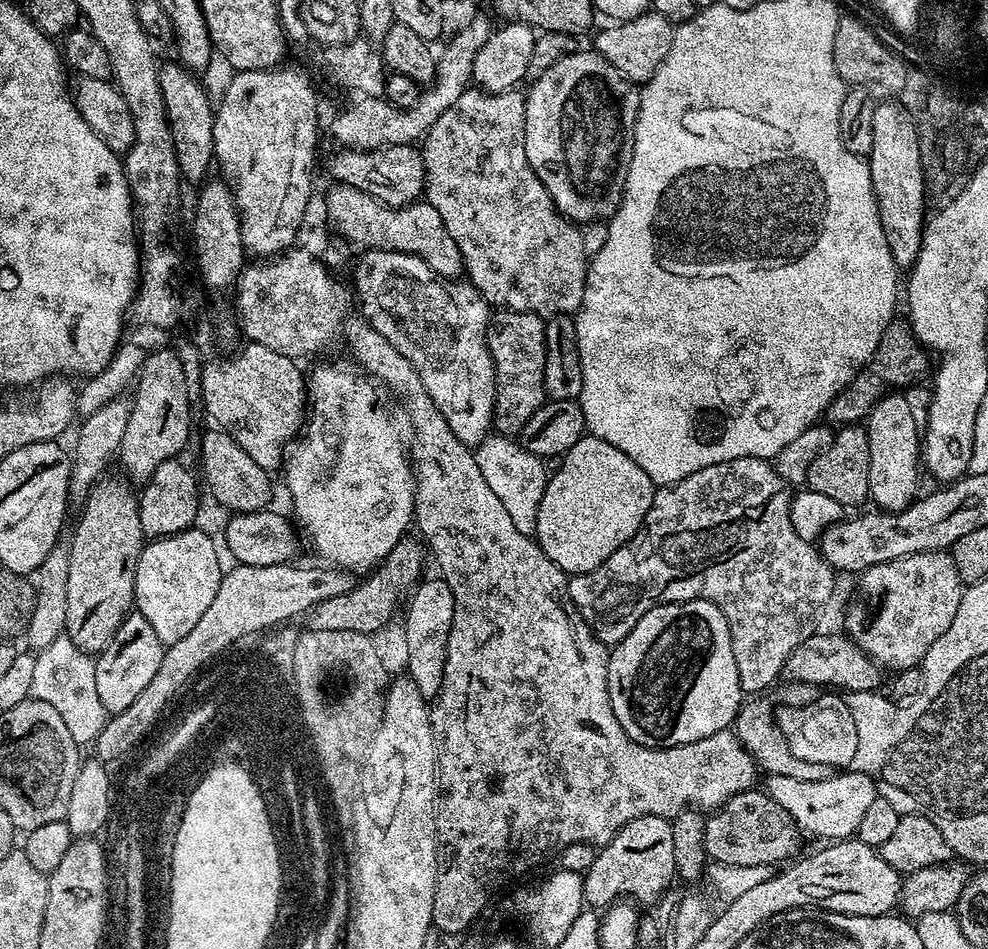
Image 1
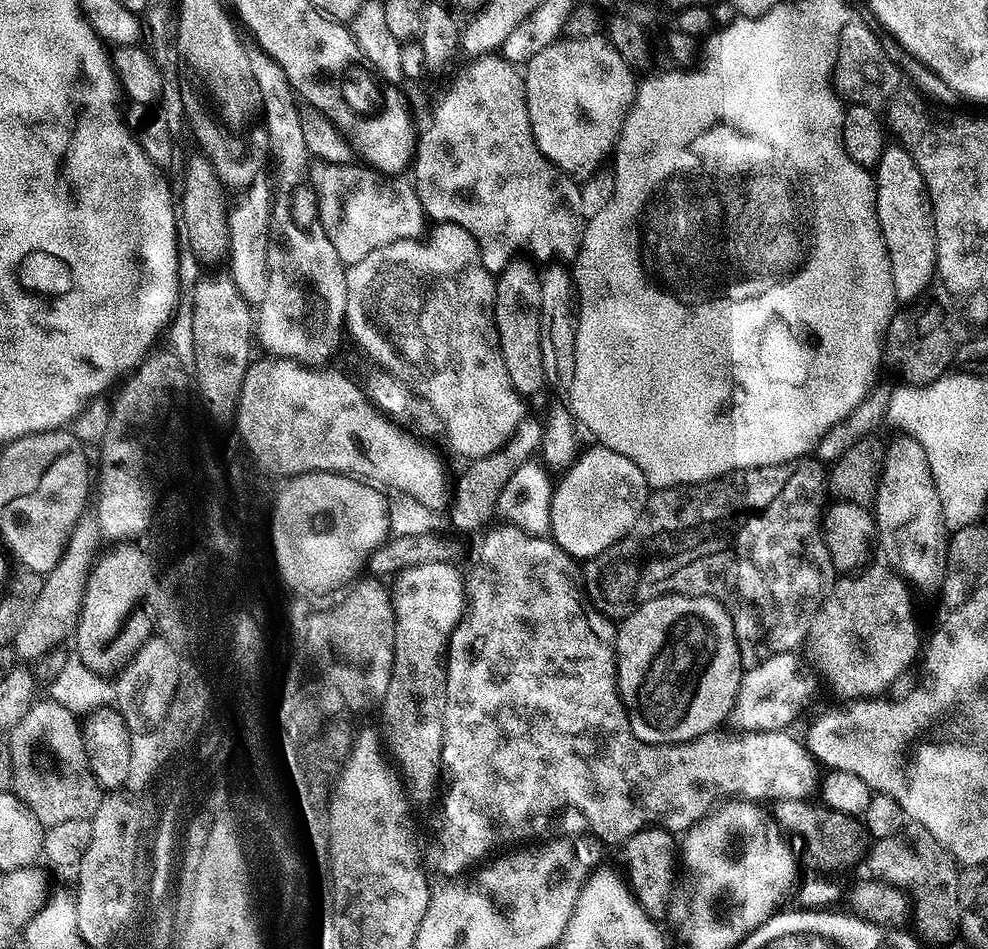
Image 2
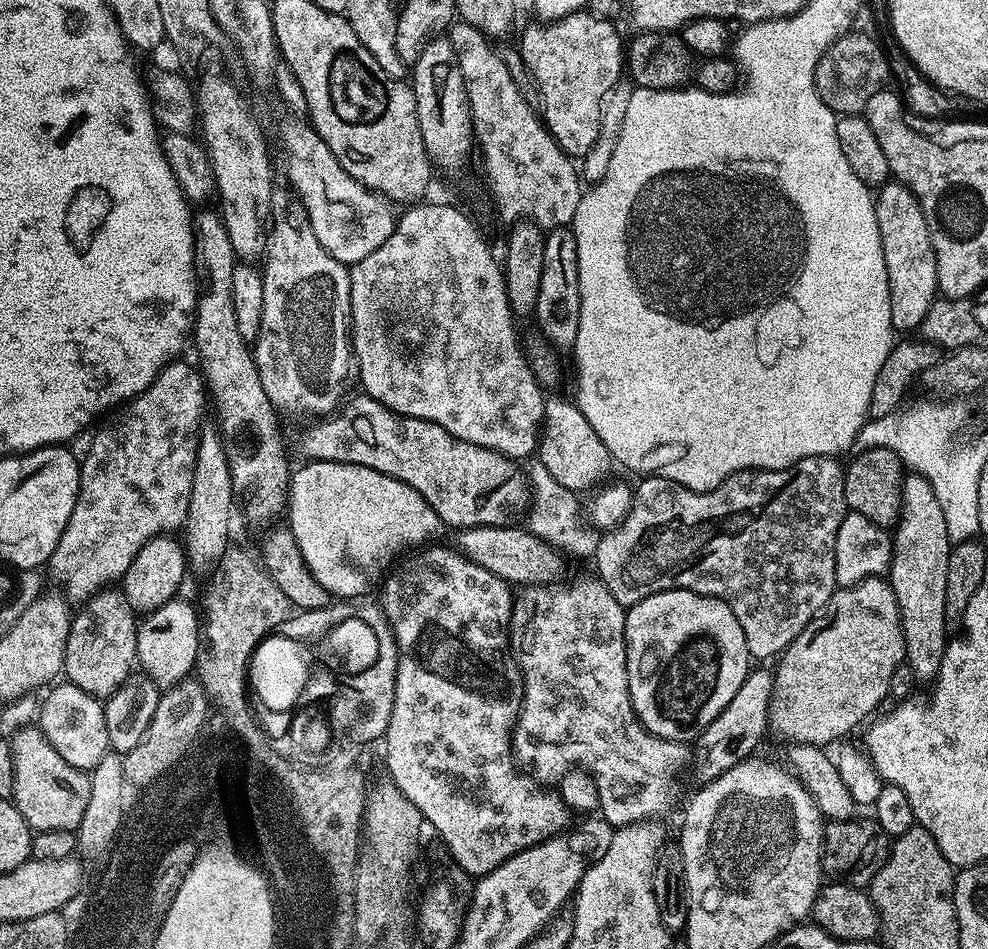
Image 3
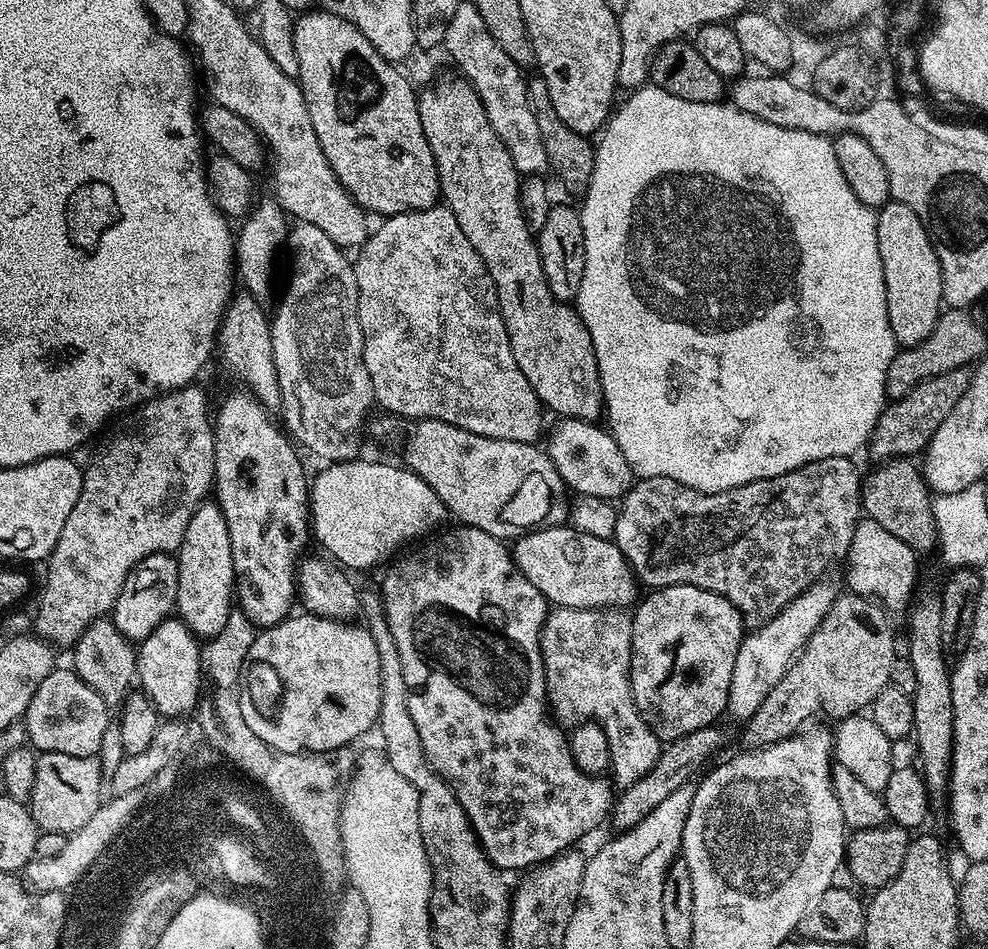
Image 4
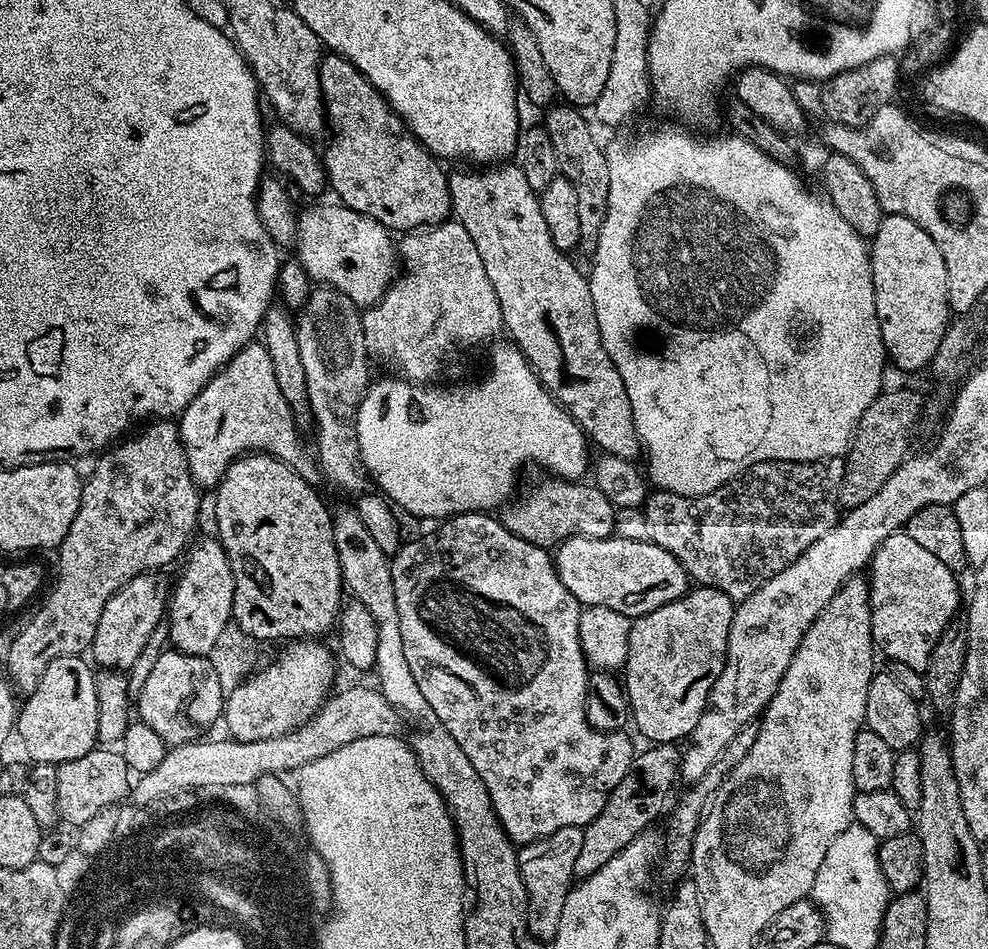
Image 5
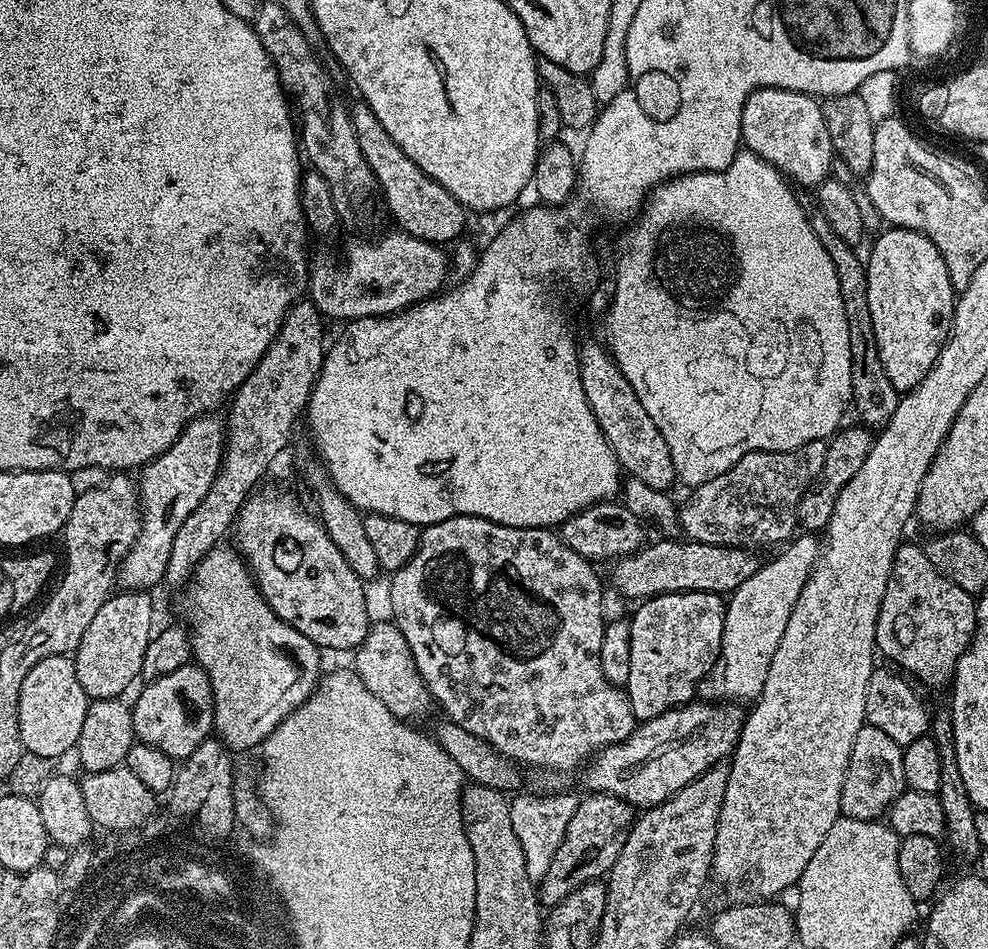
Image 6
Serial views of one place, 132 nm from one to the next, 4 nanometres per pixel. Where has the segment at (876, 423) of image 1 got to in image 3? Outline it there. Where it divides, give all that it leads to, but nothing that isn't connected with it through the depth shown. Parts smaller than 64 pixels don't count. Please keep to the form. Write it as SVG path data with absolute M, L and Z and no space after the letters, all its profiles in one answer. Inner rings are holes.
M921 474L905 475L900 485L900 517L891 538L892 565L886 579L898 602L904 659L907 667L912 667L922 679L931 681L940 669L950 639L946 622L946 566L950 566L953 541L946 534L946 518L942 518L938 494L934 494L934 486Z

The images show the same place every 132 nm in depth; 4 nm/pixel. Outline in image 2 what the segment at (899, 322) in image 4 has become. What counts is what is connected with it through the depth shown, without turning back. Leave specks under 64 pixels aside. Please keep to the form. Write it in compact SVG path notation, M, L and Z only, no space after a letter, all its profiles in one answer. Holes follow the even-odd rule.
M893 142L885 147L882 158L874 169L876 185L876 213L882 230L884 245L890 258L890 278L894 278L897 301L916 302L936 275L936 231L934 214L922 170L904 148L903 143Z

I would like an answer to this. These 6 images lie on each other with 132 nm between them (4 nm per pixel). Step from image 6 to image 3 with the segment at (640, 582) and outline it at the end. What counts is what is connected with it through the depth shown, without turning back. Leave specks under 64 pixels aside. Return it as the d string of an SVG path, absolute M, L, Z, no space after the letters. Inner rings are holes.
M499 524L459 529L456 533L455 549L483 569L490 570L509 584L527 586L543 583L554 568L555 549L526 528L514 528L511 524Z

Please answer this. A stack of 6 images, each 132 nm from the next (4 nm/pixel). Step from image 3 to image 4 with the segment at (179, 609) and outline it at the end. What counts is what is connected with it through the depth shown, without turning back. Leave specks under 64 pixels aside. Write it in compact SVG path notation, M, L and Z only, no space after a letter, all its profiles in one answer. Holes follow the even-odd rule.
M179 618L164 619L160 625L145 639L139 641L136 653L136 675L139 687L148 696L148 701L155 706L156 711L164 718L184 718L187 712L196 712L202 700L200 682L202 686L201 645L197 637Z

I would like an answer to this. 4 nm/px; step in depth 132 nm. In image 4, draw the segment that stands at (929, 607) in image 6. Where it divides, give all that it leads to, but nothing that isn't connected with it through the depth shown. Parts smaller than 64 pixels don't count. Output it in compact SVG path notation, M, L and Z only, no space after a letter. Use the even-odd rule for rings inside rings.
M864 518L856 524L854 538L848 547L849 593L867 596L877 601L881 608L889 613L907 613L913 603L916 592L916 575L920 572L918 554L902 538L894 538L890 530L878 526L878 522Z

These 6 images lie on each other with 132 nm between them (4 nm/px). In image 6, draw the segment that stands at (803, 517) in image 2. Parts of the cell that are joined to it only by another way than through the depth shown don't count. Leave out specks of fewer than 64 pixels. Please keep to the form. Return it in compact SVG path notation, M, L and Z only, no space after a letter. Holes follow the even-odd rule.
M815 440L789 452L746 454L726 474L695 485L696 493L679 505L678 524L681 529L684 527L683 535L697 544L717 544L723 548L761 550L767 544L783 545L797 531L796 503L811 486L818 470L822 470L827 449L825 441Z

